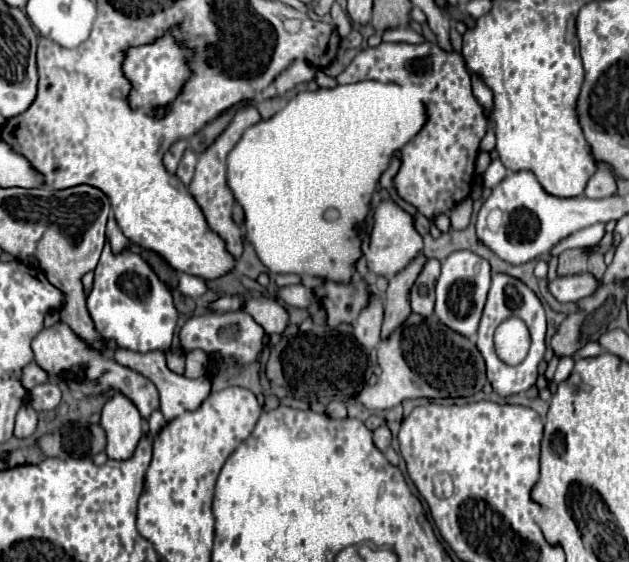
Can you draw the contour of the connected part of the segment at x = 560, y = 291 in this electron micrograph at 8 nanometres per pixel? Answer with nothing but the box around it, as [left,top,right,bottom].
[548,273,600,303]

